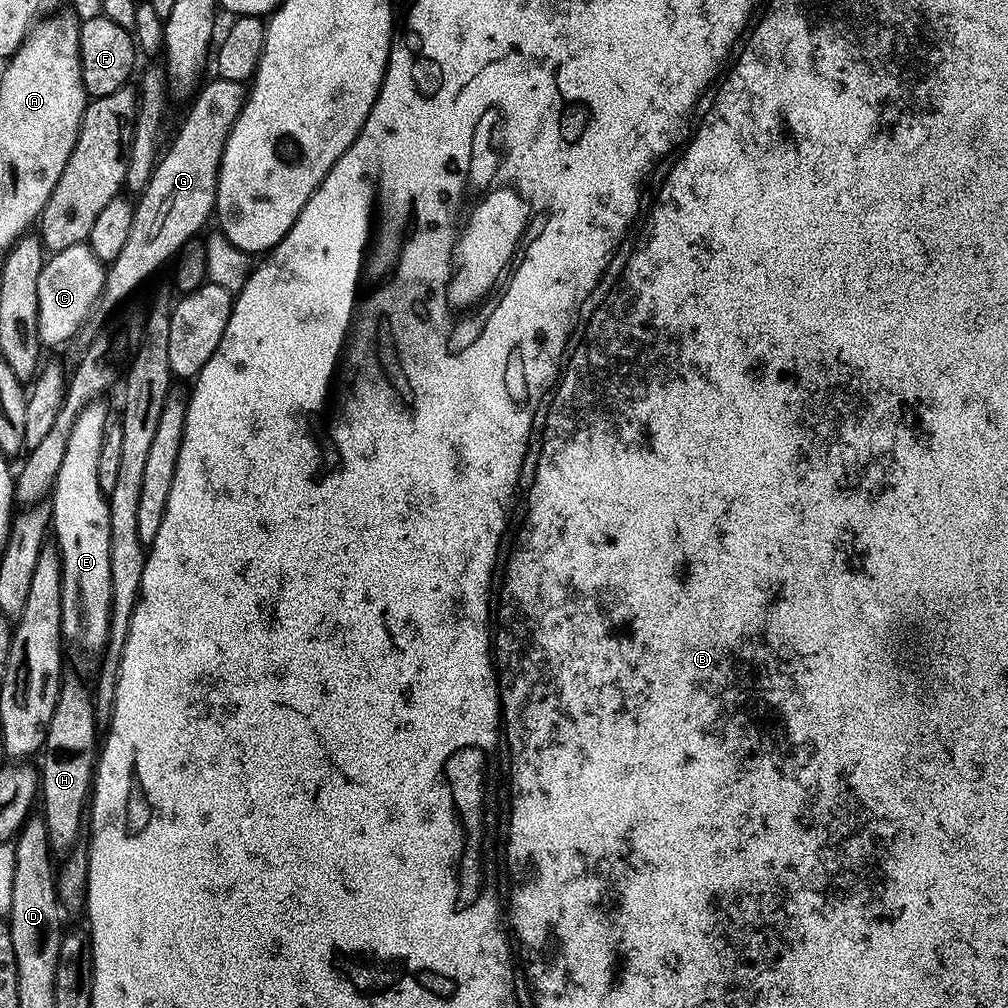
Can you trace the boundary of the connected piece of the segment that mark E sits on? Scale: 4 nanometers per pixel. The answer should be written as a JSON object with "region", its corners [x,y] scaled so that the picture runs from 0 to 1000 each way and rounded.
{"region":[[[92,399],[80,406],[65,438],[65,450],[62,450],[62,462],[58,462],[56,479],[50,487],[51,527],[56,527],[54,539],[60,547],[62,562],[62,615],[60,629],[64,636],[76,639],[83,647],[102,648],[107,637],[109,605],[111,604],[111,578],[109,577],[109,510],[107,494],[97,482],[97,450],[101,446],[103,426],[109,420],[102,400]]]}

